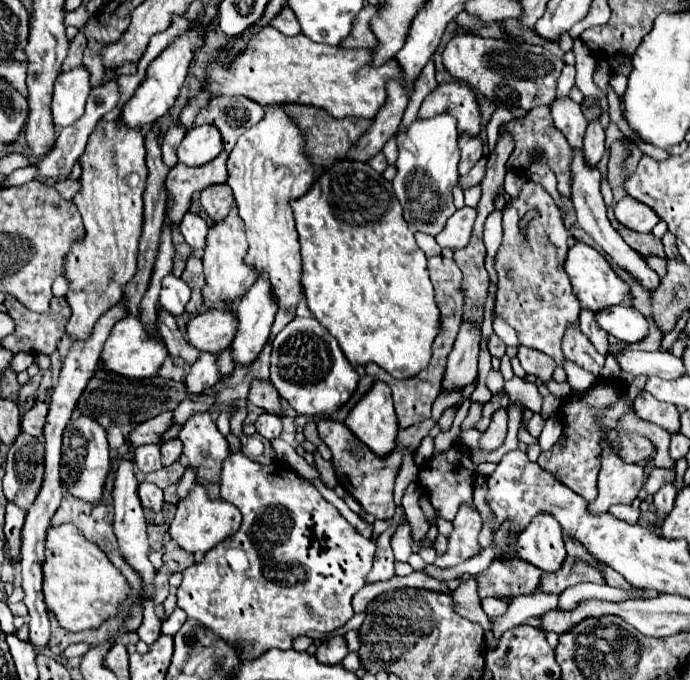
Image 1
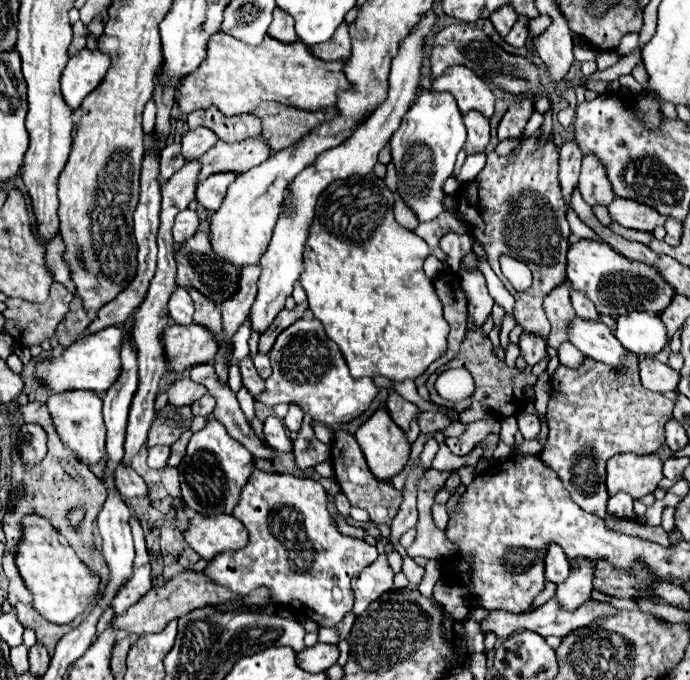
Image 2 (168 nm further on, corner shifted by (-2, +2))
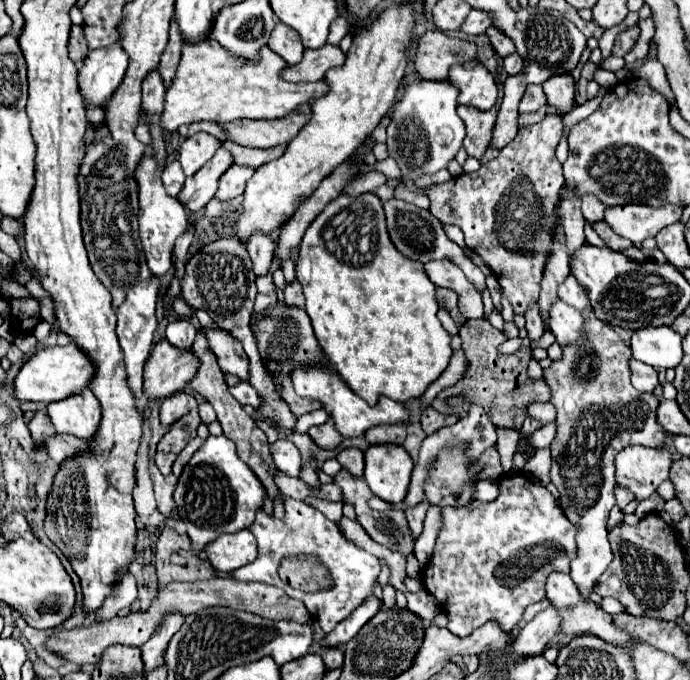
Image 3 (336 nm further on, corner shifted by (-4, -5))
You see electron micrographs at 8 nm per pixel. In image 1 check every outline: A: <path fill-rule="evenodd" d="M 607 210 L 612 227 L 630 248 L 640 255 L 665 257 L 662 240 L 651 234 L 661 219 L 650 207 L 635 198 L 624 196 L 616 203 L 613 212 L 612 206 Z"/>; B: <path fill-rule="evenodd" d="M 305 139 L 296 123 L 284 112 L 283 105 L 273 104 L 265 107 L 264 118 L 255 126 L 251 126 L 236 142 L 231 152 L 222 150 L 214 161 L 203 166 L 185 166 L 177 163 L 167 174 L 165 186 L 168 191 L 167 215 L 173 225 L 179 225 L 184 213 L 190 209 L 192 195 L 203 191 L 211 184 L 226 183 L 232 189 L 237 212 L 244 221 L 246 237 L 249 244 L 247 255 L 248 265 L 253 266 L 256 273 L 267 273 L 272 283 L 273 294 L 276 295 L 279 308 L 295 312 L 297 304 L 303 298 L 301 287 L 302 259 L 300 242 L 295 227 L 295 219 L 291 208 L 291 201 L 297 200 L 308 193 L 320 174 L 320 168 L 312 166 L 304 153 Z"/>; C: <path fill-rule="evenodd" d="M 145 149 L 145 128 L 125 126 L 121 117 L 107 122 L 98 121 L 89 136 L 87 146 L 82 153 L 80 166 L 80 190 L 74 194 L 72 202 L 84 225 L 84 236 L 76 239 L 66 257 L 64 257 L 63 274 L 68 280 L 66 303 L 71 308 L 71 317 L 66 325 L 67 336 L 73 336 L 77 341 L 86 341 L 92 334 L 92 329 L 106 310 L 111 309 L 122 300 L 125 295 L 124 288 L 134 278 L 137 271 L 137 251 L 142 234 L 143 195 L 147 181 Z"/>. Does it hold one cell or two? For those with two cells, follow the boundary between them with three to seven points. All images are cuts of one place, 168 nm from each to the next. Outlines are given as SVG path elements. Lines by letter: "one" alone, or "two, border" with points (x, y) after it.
A: two, border (613, 211), (613, 216), (621, 224), (635, 231), (650, 233)
B: two, border (229, 153), (226, 161), (227, 178), (225, 182)
C: one

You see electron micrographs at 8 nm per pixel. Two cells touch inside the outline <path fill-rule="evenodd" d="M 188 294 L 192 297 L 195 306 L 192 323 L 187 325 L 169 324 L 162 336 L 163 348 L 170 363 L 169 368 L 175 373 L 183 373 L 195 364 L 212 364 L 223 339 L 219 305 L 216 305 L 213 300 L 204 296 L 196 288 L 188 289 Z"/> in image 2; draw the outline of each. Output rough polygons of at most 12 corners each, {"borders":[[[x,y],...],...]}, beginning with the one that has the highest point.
{"borders":[[[188,289],[195,306],[193,322],[223,334],[219,305],[196,290]],[[193,321],[167,325],[162,343],[175,373],[212,364],[220,345]]]}

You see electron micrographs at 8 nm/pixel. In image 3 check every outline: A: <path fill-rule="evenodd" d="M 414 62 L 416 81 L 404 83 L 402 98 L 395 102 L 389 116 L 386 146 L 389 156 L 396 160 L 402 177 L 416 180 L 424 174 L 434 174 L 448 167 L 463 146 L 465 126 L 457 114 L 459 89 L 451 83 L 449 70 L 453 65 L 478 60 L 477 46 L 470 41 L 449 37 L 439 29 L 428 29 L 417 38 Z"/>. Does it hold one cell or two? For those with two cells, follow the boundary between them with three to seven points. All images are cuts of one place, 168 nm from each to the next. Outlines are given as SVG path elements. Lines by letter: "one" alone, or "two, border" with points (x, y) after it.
A: two, border (447, 77), (440, 80), (417, 78)

